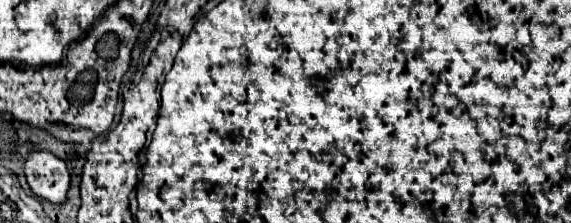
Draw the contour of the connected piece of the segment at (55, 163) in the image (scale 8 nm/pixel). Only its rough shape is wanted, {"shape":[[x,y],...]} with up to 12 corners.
{"shape":[[31,152],[27,182],[37,198],[63,204],[71,176],[61,158]]}

